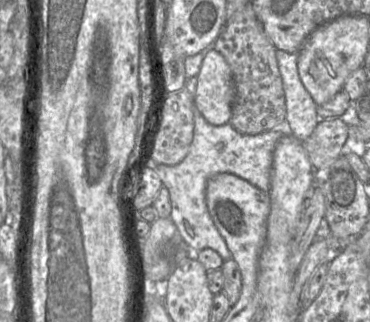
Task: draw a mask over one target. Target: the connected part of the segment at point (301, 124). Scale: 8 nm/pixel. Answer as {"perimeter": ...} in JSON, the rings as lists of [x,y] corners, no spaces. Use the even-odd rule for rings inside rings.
{"perimeter":[[[277,49],[276,57],[285,93],[286,120],[292,134],[304,141],[320,122],[318,105],[300,79],[297,53]]]}

